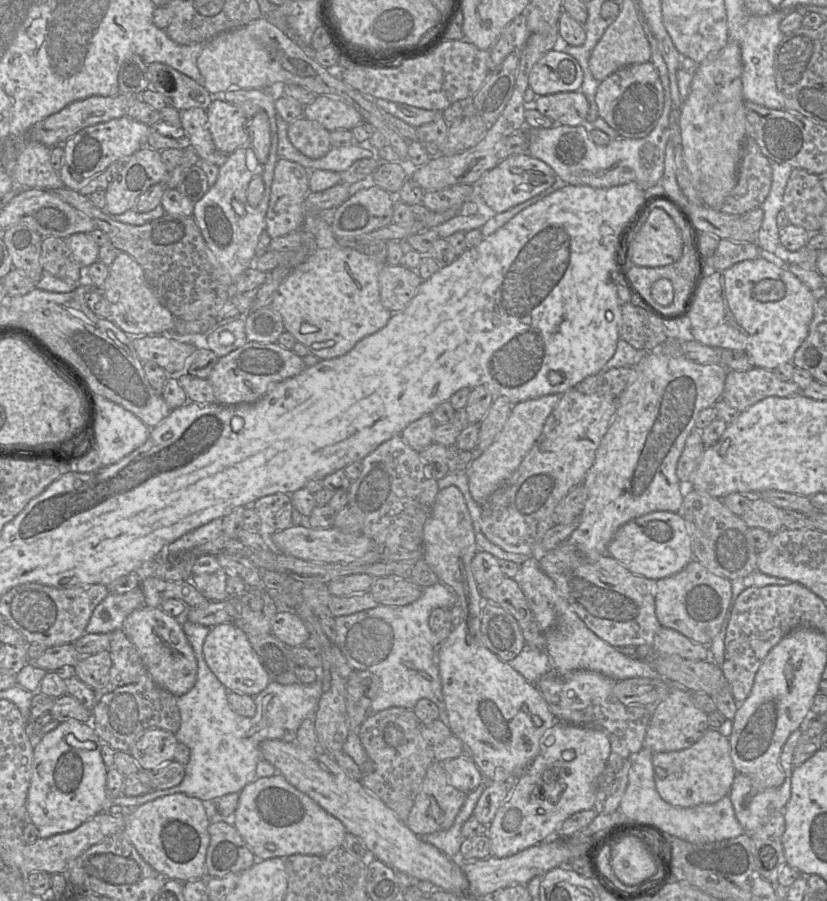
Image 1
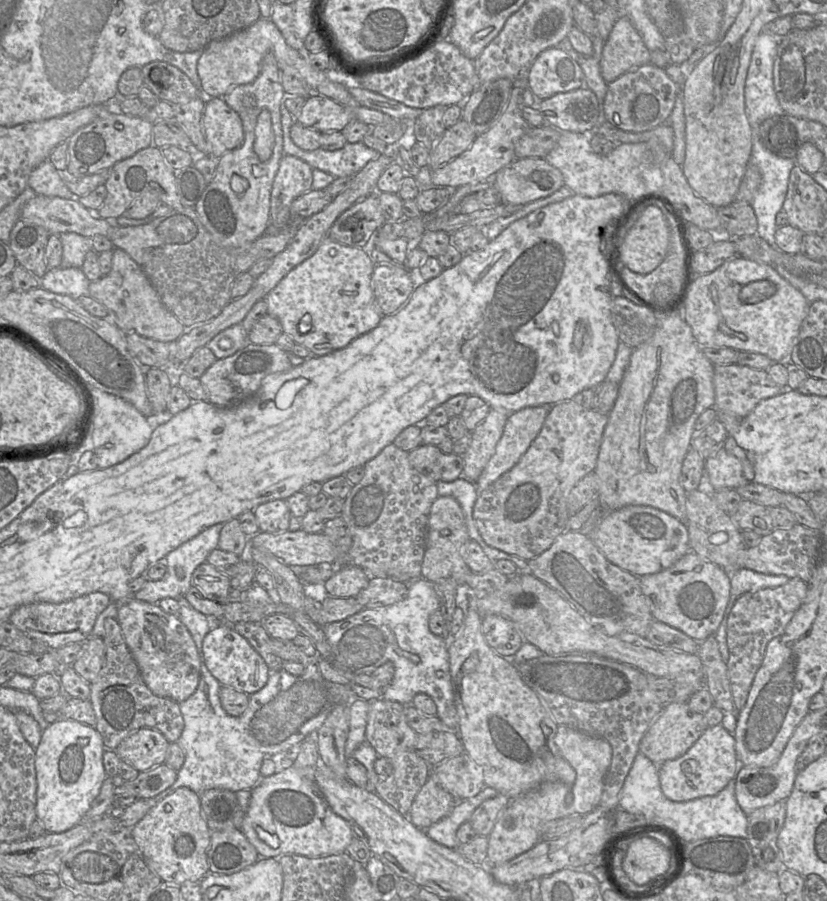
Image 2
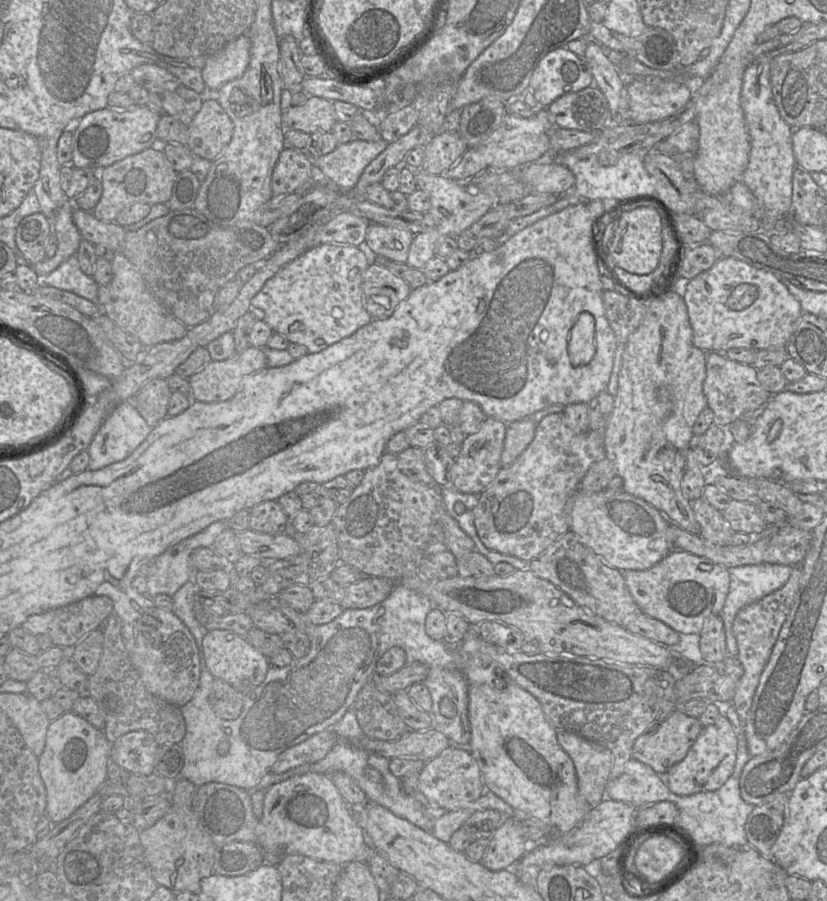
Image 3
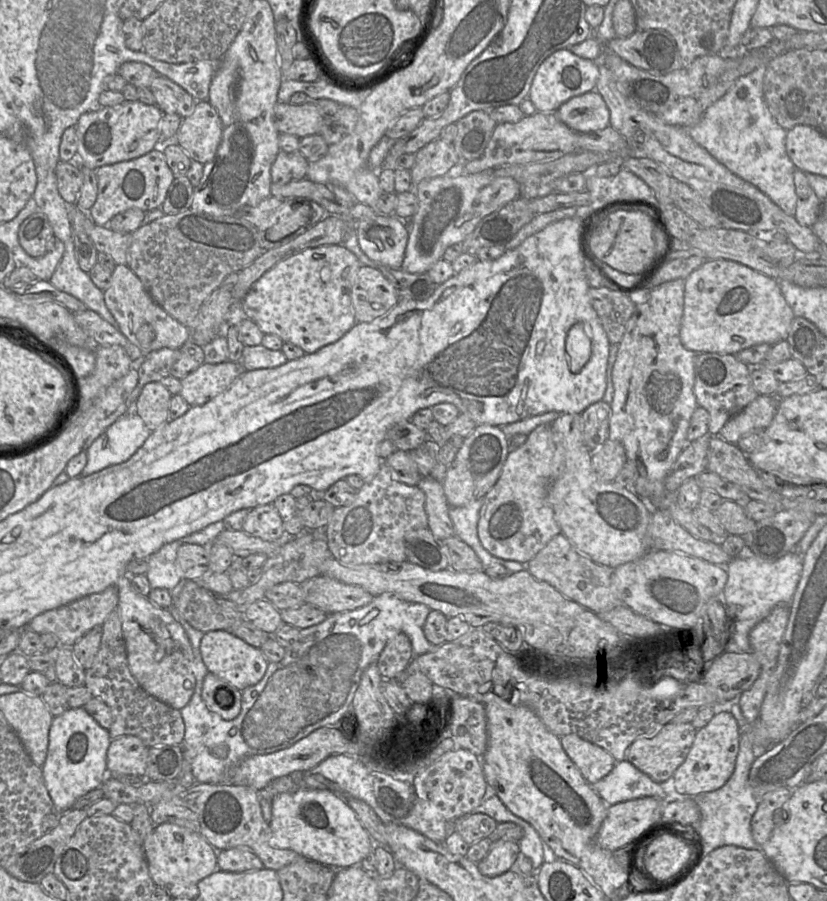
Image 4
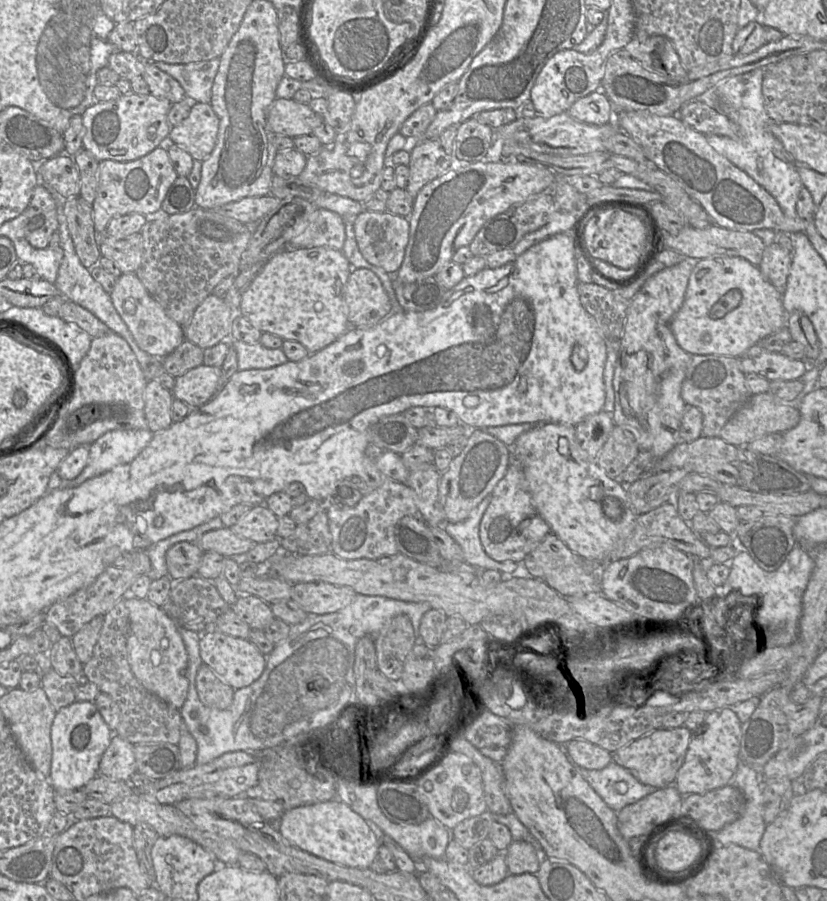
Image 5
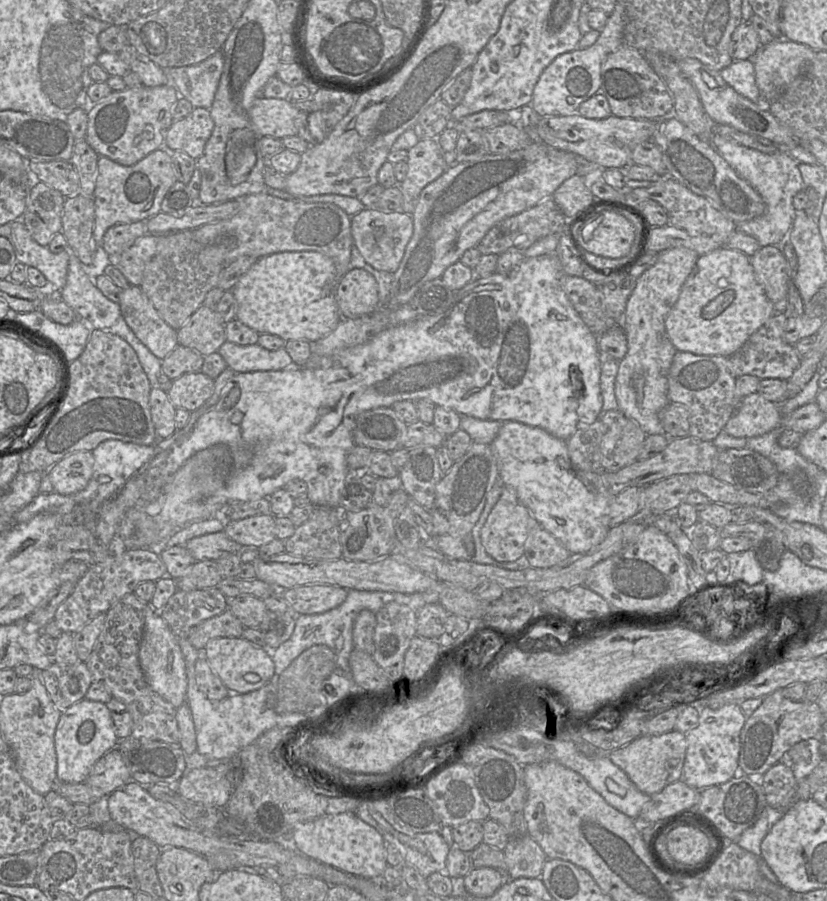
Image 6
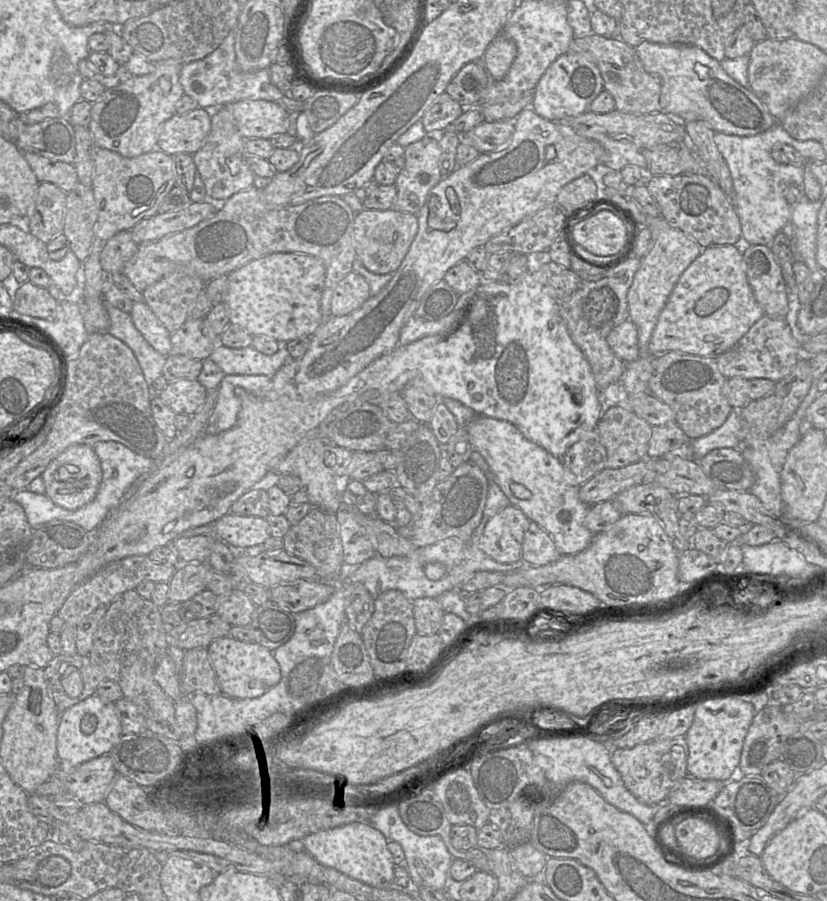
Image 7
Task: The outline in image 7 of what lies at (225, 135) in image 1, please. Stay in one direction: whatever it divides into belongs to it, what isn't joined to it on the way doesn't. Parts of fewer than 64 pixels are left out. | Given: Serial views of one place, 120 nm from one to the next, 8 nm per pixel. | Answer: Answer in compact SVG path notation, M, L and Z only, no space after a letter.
M201 107L185 114L175 113L161 126L156 148L171 156L178 153L193 155L211 130L211 113Z

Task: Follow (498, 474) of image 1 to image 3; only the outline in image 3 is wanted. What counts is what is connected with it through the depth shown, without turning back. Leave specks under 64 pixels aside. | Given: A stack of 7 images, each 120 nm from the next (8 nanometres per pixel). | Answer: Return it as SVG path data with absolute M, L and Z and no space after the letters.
M529 417L507 423L501 454L501 467L512 464L526 449L534 438L536 425L537 423Z

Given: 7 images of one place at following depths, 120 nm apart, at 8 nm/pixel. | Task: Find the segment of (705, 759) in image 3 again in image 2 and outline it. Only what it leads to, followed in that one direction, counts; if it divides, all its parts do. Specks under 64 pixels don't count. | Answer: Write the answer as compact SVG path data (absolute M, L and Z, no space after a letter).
M722 724L707 727L684 755L658 765L661 790L668 799L675 802L715 796L735 778L739 769L734 735Z

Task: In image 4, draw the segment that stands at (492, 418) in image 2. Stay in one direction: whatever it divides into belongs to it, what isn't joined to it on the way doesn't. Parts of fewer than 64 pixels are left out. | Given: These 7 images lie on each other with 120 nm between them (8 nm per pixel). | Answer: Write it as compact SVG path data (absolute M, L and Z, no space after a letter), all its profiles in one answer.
M481 424L464 439L455 459L447 467L442 481L444 494L450 507L461 507L483 499L497 482L510 451L510 440L499 426Z

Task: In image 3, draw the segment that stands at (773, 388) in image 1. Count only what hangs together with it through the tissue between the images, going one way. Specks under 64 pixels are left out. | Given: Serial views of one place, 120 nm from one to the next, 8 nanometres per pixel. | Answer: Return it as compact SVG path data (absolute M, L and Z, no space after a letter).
M709 352L706 355L703 392L707 406L714 412L713 424L725 428L746 414L758 413L759 415L759 411L772 397L759 383L754 366L731 361L717 352Z

